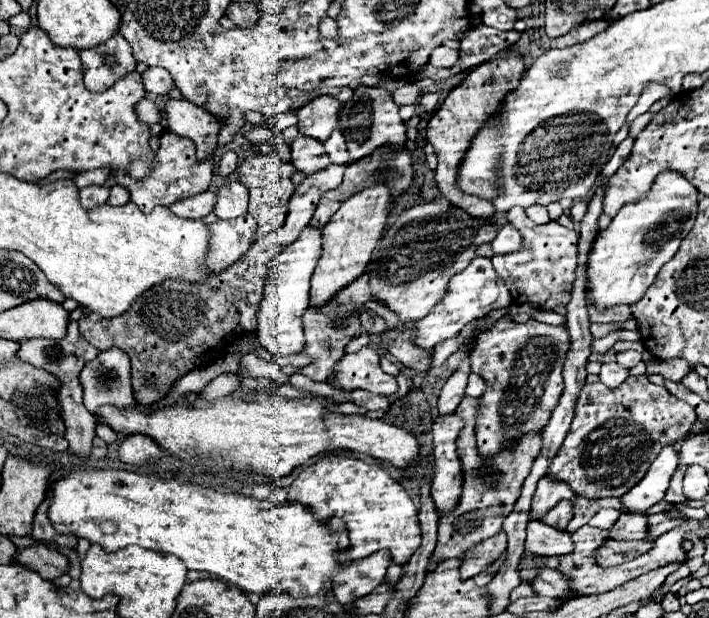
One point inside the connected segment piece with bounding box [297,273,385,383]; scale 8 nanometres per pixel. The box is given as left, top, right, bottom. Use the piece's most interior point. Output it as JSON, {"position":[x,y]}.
{"position":[328,329]}

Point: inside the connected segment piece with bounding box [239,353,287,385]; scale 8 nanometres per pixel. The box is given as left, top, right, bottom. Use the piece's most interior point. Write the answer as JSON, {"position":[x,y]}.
{"position":[250,365]}

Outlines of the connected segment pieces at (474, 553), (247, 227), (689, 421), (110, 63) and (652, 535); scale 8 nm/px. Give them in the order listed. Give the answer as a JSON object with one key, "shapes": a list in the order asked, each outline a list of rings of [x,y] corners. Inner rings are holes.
{"shapes":[[[[503,531],[493,535],[493,539],[487,539],[485,543],[477,545],[469,553],[463,555],[461,563],[461,579],[469,579],[479,575],[489,563],[493,563],[503,551],[507,549],[507,537]]],[[[249,213],[231,221],[213,223],[211,225],[213,237],[205,265],[213,269],[213,273],[221,273],[249,251],[255,233],[257,233],[257,219]]],[[[647,375],[627,377],[625,383],[621,383],[621,387],[617,389],[609,389],[597,381],[581,389],[581,395],[575,405],[575,417],[571,421],[571,429],[559,453],[551,461],[547,473],[565,481],[577,495],[585,495],[589,499],[621,497],[635,483],[643,479],[645,471],[659,455],[659,451],[679,441],[691,427],[693,427],[693,407],[683,401],[677,401],[677,397],[671,395],[665,387],[653,385],[647,379]]],[[[119,33],[91,49],[81,49],[79,55],[83,61],[85,85],[91,91],[105,91],[119,77],[135,69],[131,47]]],[[[649,515],[649,541],[655,541],[659,535],[663,535],[665,531],[677,527],[681,523],[681,519],[675,517],[667,517],[667,515]]]]}

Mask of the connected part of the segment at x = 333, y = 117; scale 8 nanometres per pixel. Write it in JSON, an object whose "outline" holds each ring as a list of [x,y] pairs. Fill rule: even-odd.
{"outline":[[[319,95],[297,111],[297,127],[303,135],[325,141],[337,127],[339,101],[331,95]]]}

